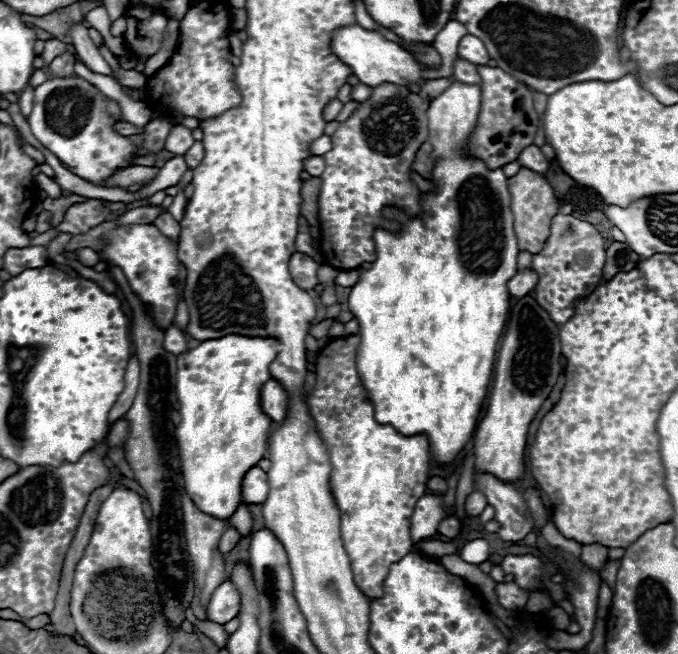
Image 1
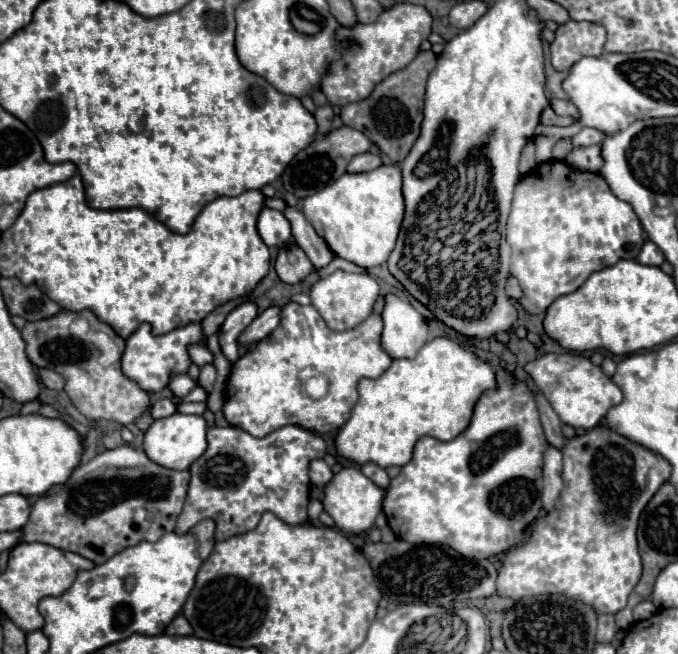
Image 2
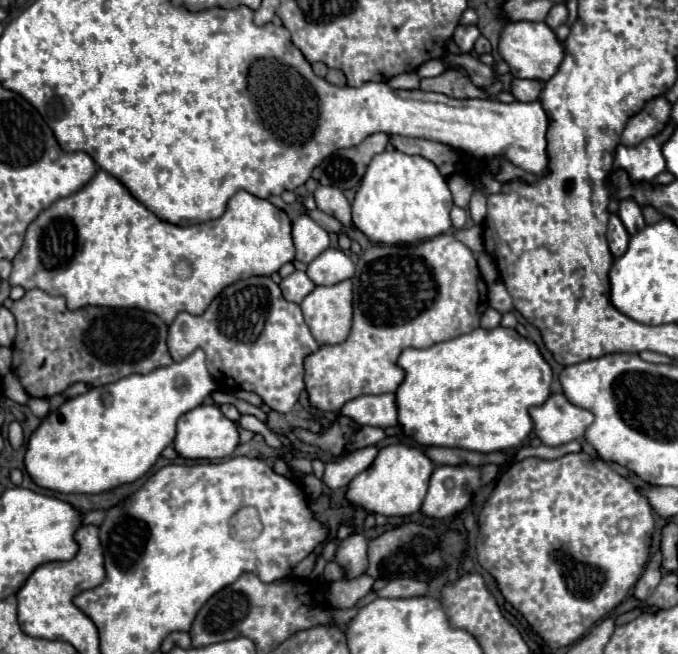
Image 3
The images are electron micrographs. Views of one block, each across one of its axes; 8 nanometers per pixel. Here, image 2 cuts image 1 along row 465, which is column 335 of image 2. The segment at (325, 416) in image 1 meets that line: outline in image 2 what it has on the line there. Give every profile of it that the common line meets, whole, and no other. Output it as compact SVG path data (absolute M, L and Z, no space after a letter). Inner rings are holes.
M288 302L282 324L234 362L224 390L224 418L230 426L242 428L254 438L264 438L288 424L316 434L338 430L358 402L358 382L362 378L378 378L392 362L380 348L380 328L380 316L368 316L360 326L336 332L326 326L314 306ZM308 366L330 380L330 390L322 400L312 400L300 392L298 374Z

